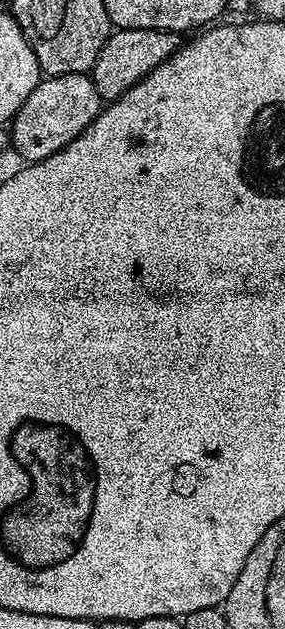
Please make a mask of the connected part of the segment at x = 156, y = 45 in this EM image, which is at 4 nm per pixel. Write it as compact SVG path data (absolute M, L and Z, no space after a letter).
M115 29L104 48L100 48L100 56L96 56L96 64L88 72L103 103L109 104L124 96L124 92L131 90L137 82L144 80L150 72L164 64L164 60L172 57L178 51L179 45L179 35L169 30Z

